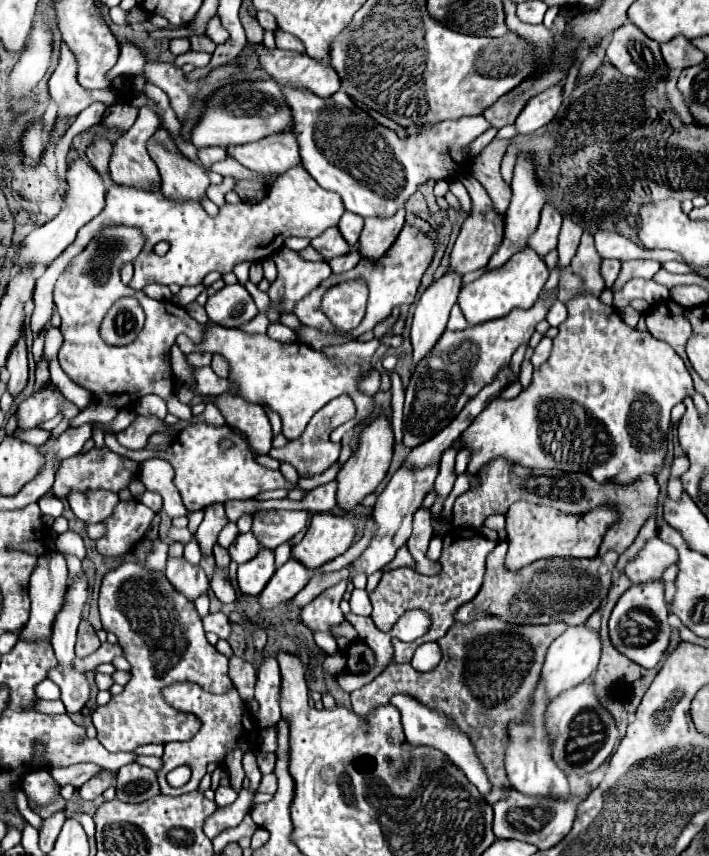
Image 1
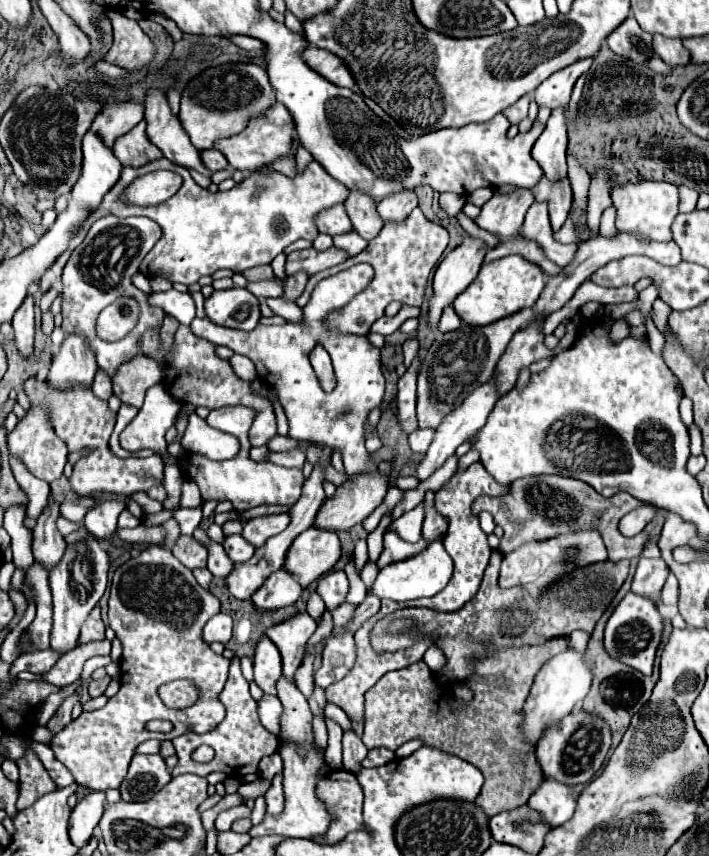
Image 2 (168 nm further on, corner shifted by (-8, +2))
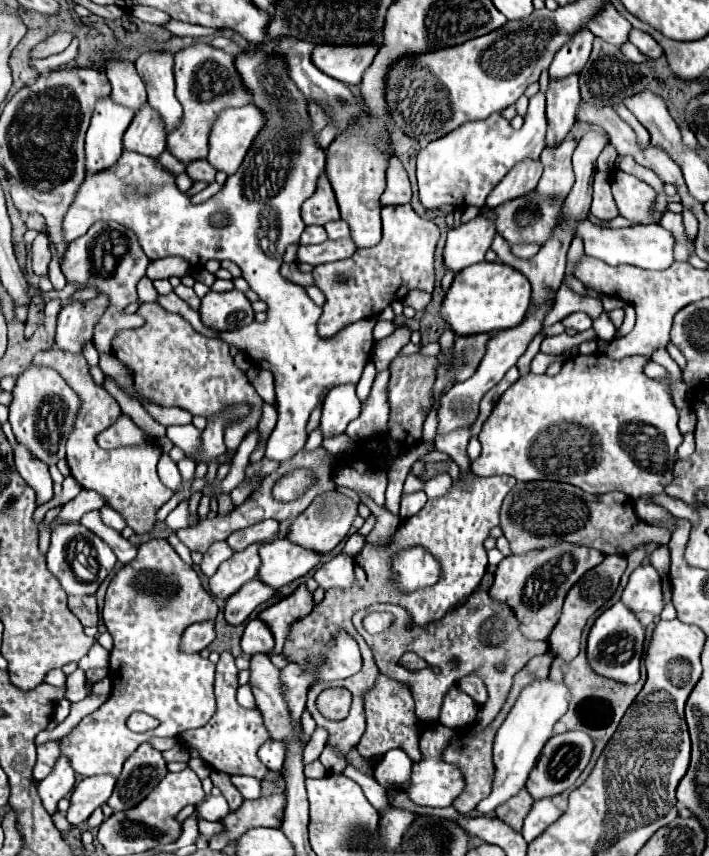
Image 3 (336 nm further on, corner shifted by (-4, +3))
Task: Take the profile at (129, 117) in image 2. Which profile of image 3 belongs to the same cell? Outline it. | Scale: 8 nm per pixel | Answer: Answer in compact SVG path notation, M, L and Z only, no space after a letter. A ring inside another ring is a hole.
M109 58L107 60L107 78L113 86L111 98L123 106L129 106L133 110L139 110L145 102L145 84L141 76L135 70L135 64L129 60Z

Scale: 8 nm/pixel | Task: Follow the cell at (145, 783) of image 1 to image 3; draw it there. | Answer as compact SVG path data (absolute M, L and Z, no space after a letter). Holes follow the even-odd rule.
M143 742L123 764L119 784L107 804L113 810L127 810L147 798L147 794L165 778L167 764L159 750Z

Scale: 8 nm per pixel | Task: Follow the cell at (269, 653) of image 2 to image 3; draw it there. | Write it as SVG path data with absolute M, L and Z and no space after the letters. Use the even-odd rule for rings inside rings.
M253 618L247 622L243 638L241 638L241 648L245 654L253 656L253 654L267 654L269 650L273 650L273 636L271 636L271 628L267 628L267 624L263 624L263 620Z

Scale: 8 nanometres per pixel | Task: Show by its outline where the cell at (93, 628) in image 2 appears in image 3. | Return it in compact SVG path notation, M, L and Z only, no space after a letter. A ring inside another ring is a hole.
M69 596L69 610L79 618L83 626L97 626L99 612L95 596Z

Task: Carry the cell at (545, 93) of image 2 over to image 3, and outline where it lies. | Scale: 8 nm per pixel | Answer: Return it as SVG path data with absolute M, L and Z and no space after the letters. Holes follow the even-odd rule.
M581 28L563 48L557 52L555 60L549 66L549 78L559 80L563 76L569 76L573 72L579 72L585 62L589 60L591 54L591 44L593 44L593 34L587 28Z

